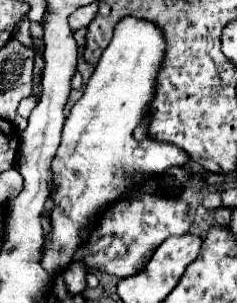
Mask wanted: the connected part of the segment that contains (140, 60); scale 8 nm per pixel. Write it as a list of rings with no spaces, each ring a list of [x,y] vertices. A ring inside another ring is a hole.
[[[131,16],[123,18],[115,26],[115,36],[113,36],[111,44],[107,46],[107,50],[103,52],[93,76],[89,78],[83,96],[79,98],[79,102],[71,108],[69,116],[65,118],[61,146],[59,146],[57,156],[53,158],[53,166],[51,166],[53,168],[51,196],[55,202],[55,208],[49,216],[49,222],[53,228],[51,242],[47,244],[47,248],[41,256],[41,264],[51,276],[61,274],[69,266],[69,260],[73,258],[75,250],[81,246],[81,230],[91,224],[91,218],[97,216],[103,210],[103,206],[109,206],[111,202],[121,198],[127,190],[131,190],[137,182],[141,182],[145,178],[165,174],[173,166],[189,164],[189,156],[173,144],[165,144],[165,142],[157,142],[157,140],[149,140],[149,138],[139,142],[133,138],[133,130],[139,124],[139,118],[145,116],[149,102],[155,94],[155,76],[161,68],[163,56],[165,56],[165,36],[161,34],[161,30],[155,24],[151,24],[147,20],[131,18]]]

